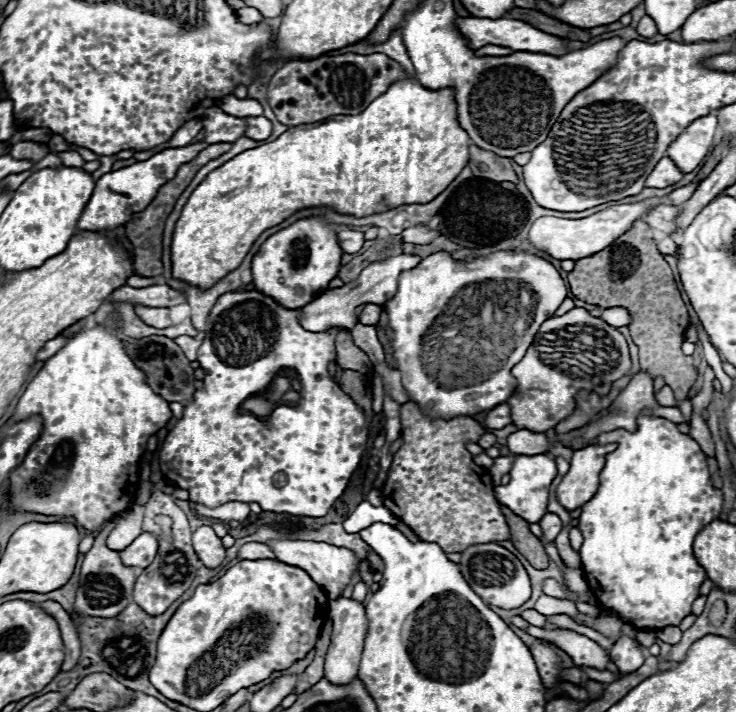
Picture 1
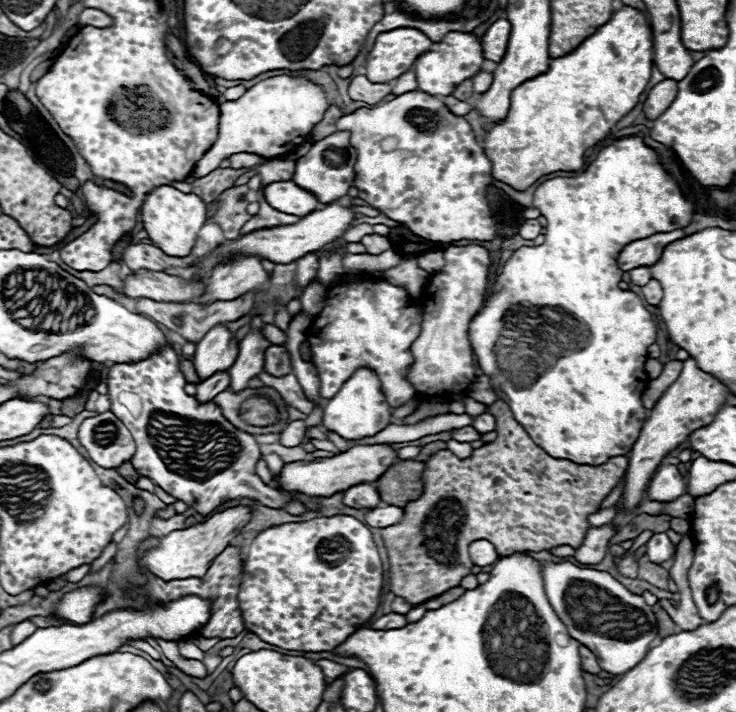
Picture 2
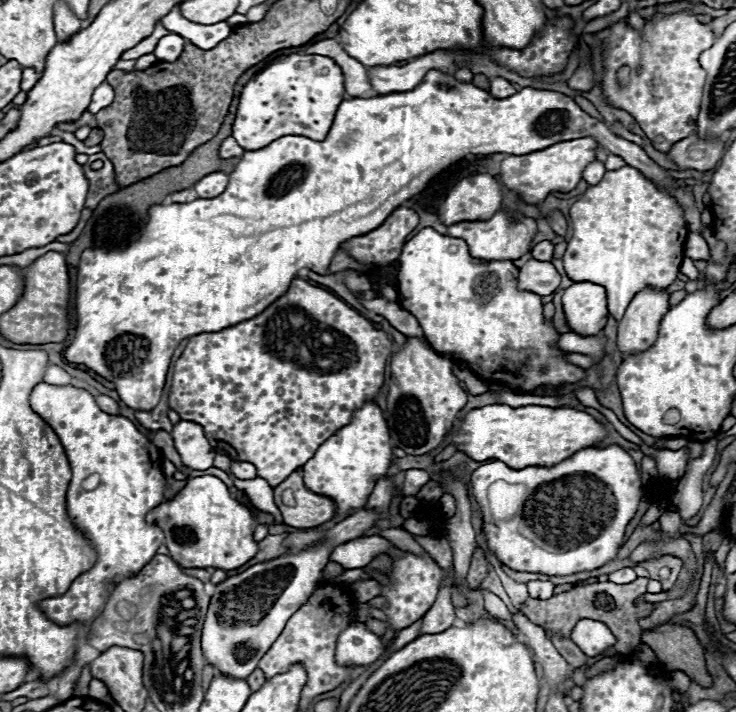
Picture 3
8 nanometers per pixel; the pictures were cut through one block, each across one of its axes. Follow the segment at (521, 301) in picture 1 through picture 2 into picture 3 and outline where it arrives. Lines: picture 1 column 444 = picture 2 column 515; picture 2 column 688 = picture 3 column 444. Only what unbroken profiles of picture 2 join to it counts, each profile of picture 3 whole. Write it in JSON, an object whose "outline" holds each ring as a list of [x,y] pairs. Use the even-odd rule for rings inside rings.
{"outline":[[[476,174],[460,180],[438,208],[440,220],[450,226],[460,218],[492,218],[502,206],[502,188],[490,174]]]}

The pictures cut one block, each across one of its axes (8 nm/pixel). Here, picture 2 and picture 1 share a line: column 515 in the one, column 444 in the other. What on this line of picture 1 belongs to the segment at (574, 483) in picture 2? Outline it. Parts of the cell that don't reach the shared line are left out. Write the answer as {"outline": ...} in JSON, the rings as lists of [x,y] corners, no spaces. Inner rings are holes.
{"outline":[[[416,402],[402,404],[400,416],[404,444],[394,454],[388,478],[380,488],[384,506],[410,526],[422,542],[434,542],[446,554],[464,552],[474,544],[508,540],[510,530],[500,514],[492,478],[486,468],[474,464],[464,446],[466,440],[476,442],[486,430],[472,416],[450,420],[424,416]]]}

